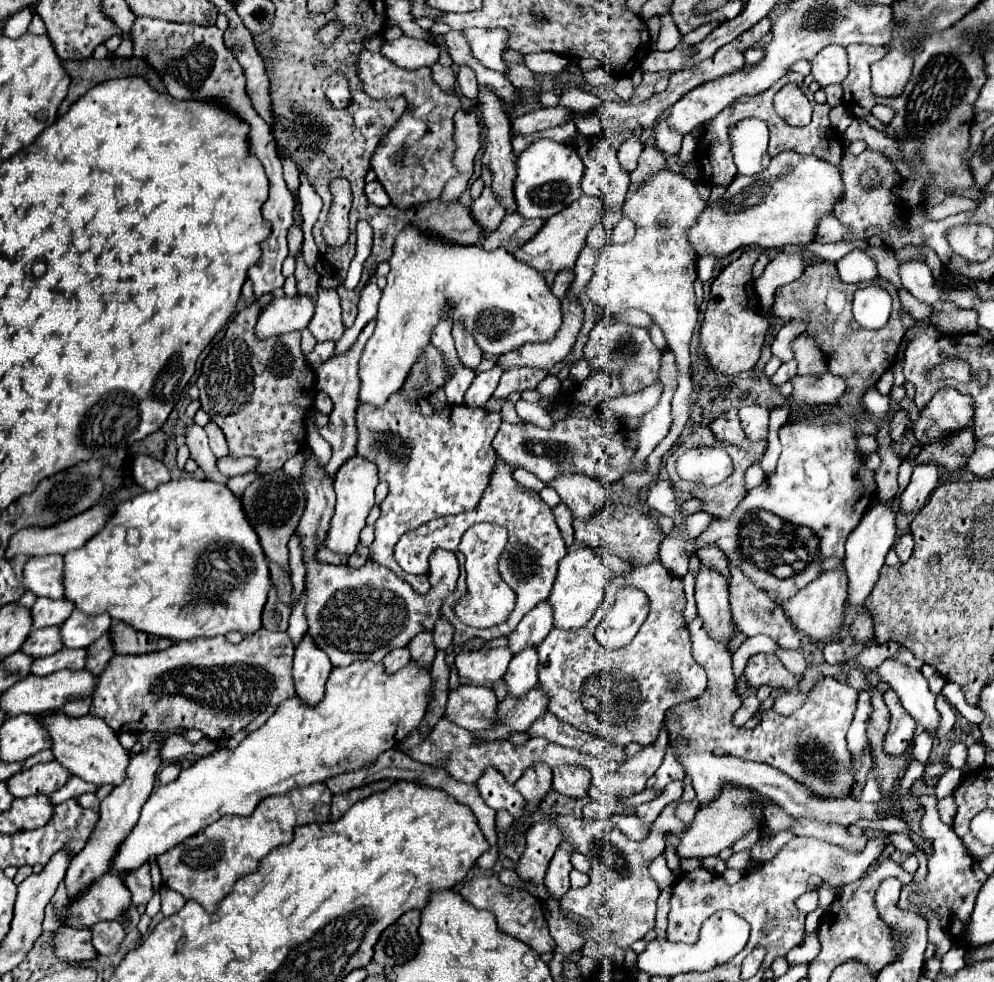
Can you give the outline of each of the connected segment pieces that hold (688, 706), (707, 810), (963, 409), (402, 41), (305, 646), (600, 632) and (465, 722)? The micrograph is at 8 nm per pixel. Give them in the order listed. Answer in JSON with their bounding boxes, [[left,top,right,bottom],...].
[[673,617,857,799],[675,785,763,859],[913,387,973,443],[381,37,441,69],[293,633,333,705],[597,587,648,649],[445,685,499,731]]

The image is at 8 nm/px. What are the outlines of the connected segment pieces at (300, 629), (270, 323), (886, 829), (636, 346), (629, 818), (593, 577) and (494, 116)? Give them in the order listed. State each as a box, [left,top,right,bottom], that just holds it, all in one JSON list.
[[287,591,309,645],[255,295,315,341],[853,818,910,833],[583,315,661,393],[615,813,649,841],[549,547,613,629],[477,87,515,211]]

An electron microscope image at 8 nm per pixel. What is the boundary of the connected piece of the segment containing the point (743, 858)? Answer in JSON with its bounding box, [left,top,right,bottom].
[727,849,751,871]

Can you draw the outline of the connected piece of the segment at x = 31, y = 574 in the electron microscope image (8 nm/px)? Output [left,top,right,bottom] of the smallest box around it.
[23,555,65,599]

